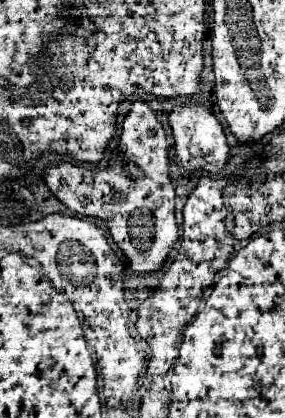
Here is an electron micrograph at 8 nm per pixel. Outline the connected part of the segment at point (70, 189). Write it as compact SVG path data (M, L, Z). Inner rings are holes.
M136 101L132 103L130 113L122 121L122 135L118 143L118 161L106 163L100 171L90 171L86 167L74 167L72 163L60 163L46 169L46 185L50 191L74 213L104 219L114 243L122 249L126 263L136 275L158 271L168 253L174 249L178 239L178 225L175 218L175 189L168 177L168 145L164 137L164 129L158 123L156 115L150 111L148 103Z

